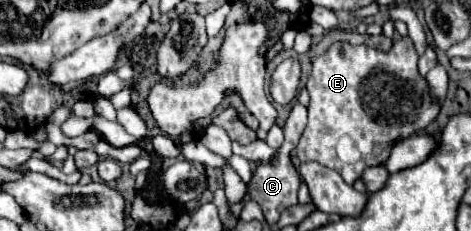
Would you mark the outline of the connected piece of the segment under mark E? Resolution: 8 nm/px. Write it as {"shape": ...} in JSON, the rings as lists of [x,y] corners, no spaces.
{"shape":[[[403,36],[393,42],[391,50],[383,52],[367,44],[353,46],[349,42],[333,42],[329,50],[313,60],[313,72],[307,80],[307,90],[311,96],[309,102],[309,122],[301,140],[297,144],[297,156],[301,162],[319,162],[327,168],[333,168],[341,174],[347,184],[353,184],[361,178],[361,172],[367,166],[383,164],[389,156],[393,142],[409,138],[419,130],[427,128],[439,114],[441,104],[435,98],[425,76],[417,68],[419,54],[409,36]]]}

